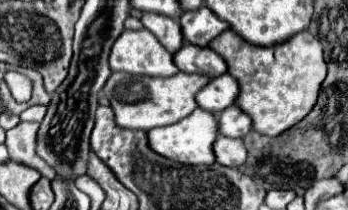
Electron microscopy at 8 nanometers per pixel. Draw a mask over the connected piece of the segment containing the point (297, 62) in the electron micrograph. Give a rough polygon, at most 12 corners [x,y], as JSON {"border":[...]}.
{"border":[[232,29],[208,47],[240,85],[236,107],[276,137],[304,119],[326,77],[300,31],[272,47]]}

